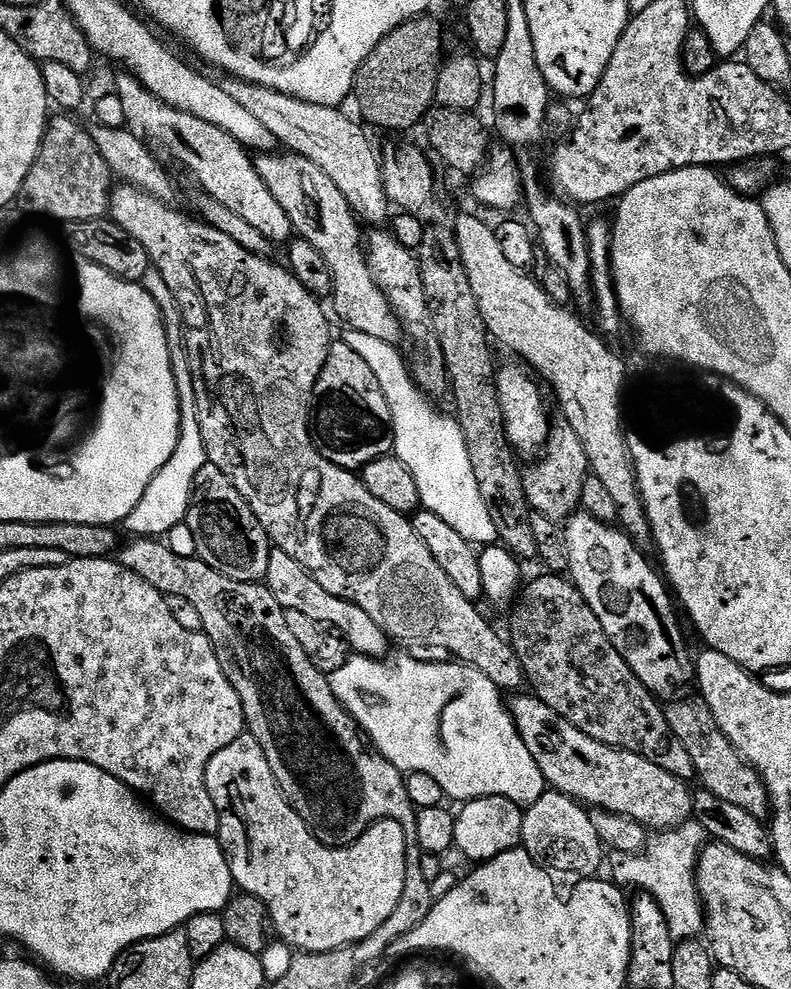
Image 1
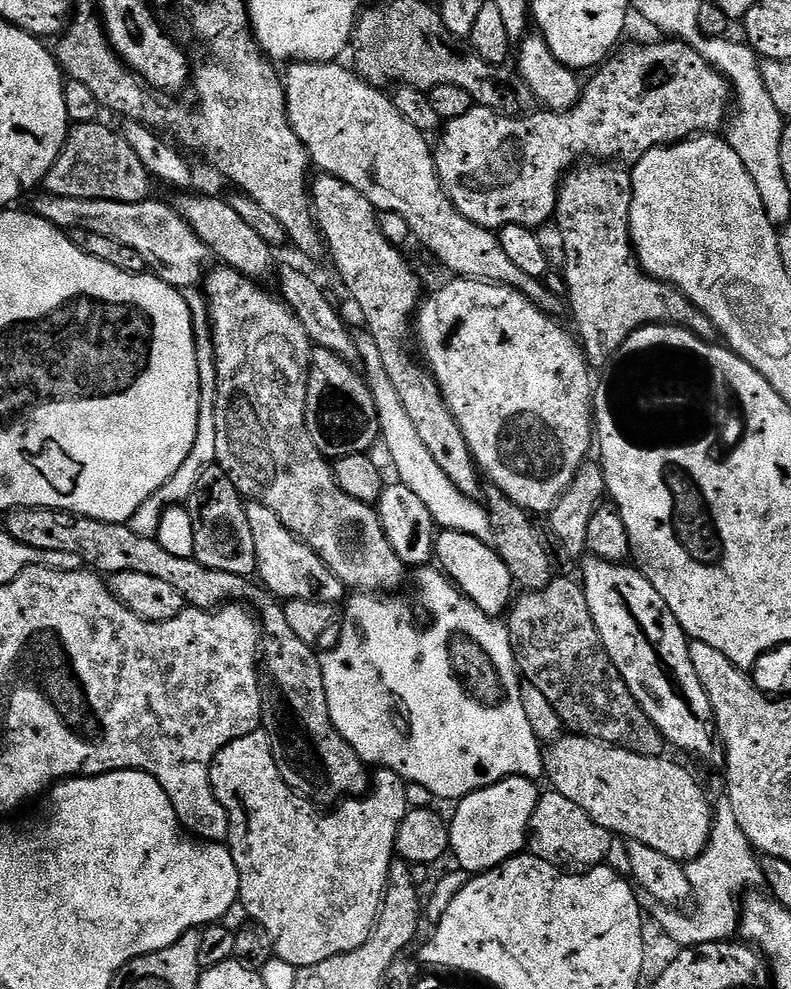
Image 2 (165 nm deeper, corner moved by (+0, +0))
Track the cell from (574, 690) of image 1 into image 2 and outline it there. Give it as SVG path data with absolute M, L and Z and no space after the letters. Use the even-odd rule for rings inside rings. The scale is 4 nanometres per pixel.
M555 577L542 590L527 591L511 605L506 623L518 671L545 695L573 735L590 737L642 757L664 756L664 736L638 706L606 654L583 585L574 581L571 577Z

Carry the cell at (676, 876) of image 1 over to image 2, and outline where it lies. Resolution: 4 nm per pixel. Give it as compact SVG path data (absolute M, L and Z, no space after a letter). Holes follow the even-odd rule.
M720 798L714 804L714 823L712 833L708 839L708 844L704 848L704 853L696 860L687 861L686 871L690 878L692 887L692 900L696 904L696 913L693 916L687 916L684 910L677 910L668 907L667 904L653 903L652 916L660 923L660 928L676 943L680 948L693 948L706 942L715 940L732 940L737 935L738 925L740 923L740 904L736 892L739 894L747 893L749 890L756 890L765 883L764 871L760 868L761 857L746 834L742 834L742 826L738 826L738 818L734 818L734 806L727 798Z

